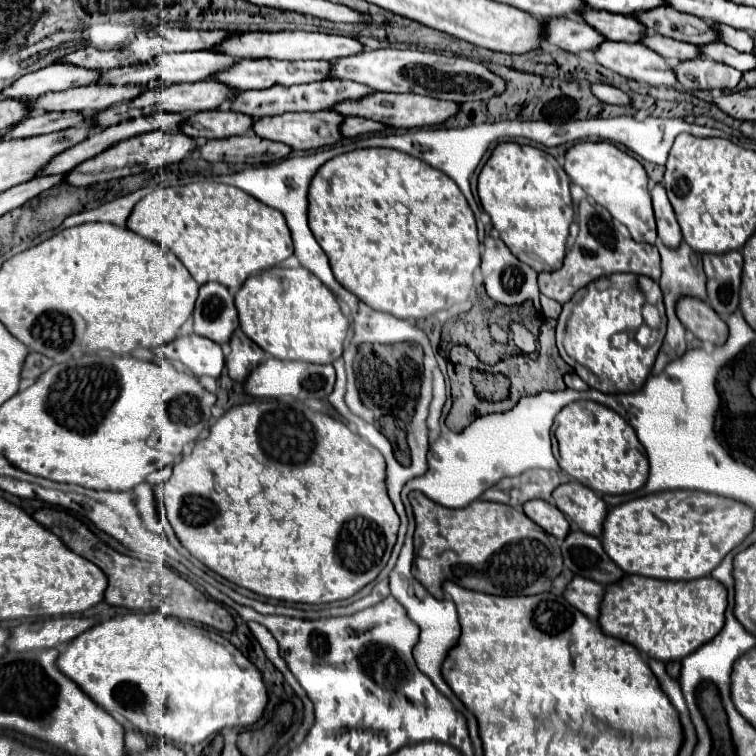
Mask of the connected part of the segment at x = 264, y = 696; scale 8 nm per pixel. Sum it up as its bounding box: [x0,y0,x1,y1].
[58,611,268,745]

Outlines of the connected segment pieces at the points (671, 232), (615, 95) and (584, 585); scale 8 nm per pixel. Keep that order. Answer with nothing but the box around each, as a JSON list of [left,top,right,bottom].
[[650,185,682,249],[592,83,630,105],[564,577,606,621]]

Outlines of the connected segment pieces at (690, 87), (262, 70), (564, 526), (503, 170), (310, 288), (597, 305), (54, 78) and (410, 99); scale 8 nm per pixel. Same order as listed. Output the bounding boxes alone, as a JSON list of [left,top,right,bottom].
[[674,59,742,91],[212,59,330,89],[524,501,570,539],[478,143,574,273],[236,267,350,365],[564,273,666,393],[2,65,102,99],[334,93,460,129]]

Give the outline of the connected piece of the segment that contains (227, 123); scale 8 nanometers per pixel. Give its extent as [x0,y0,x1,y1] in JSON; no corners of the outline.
[182,109,254,139]

